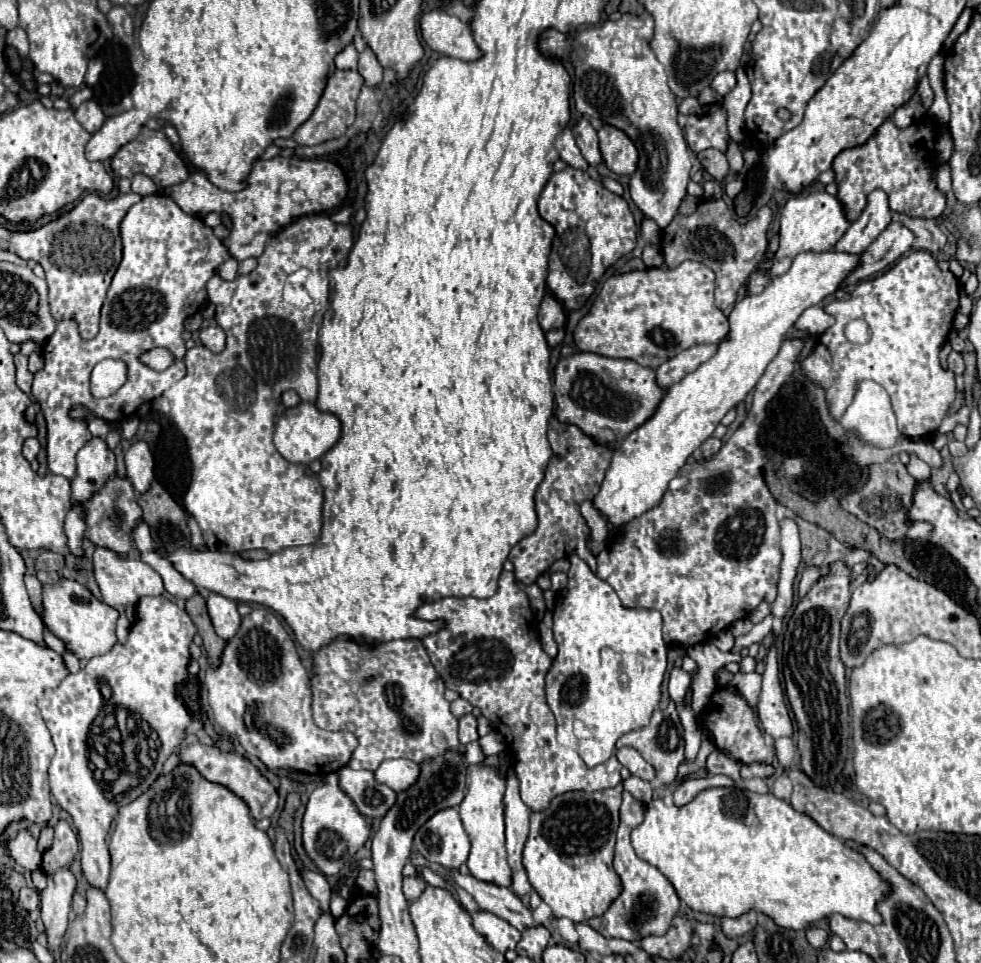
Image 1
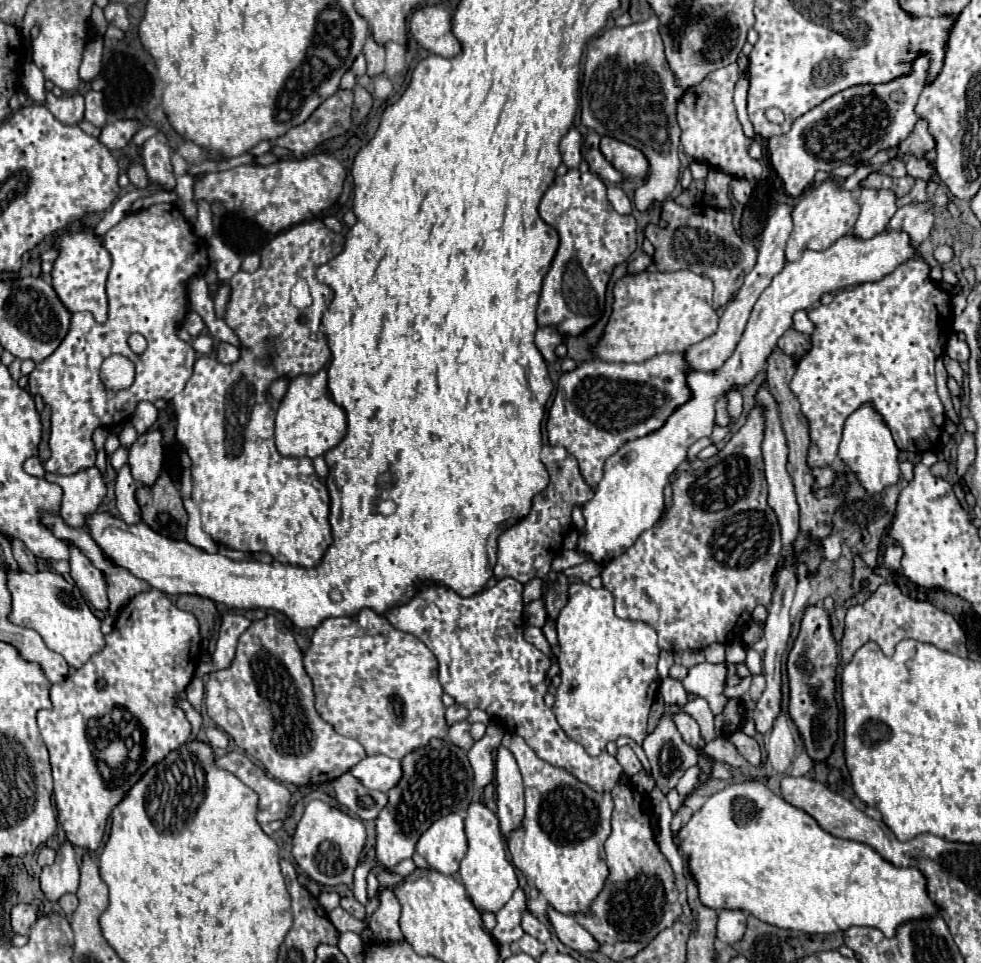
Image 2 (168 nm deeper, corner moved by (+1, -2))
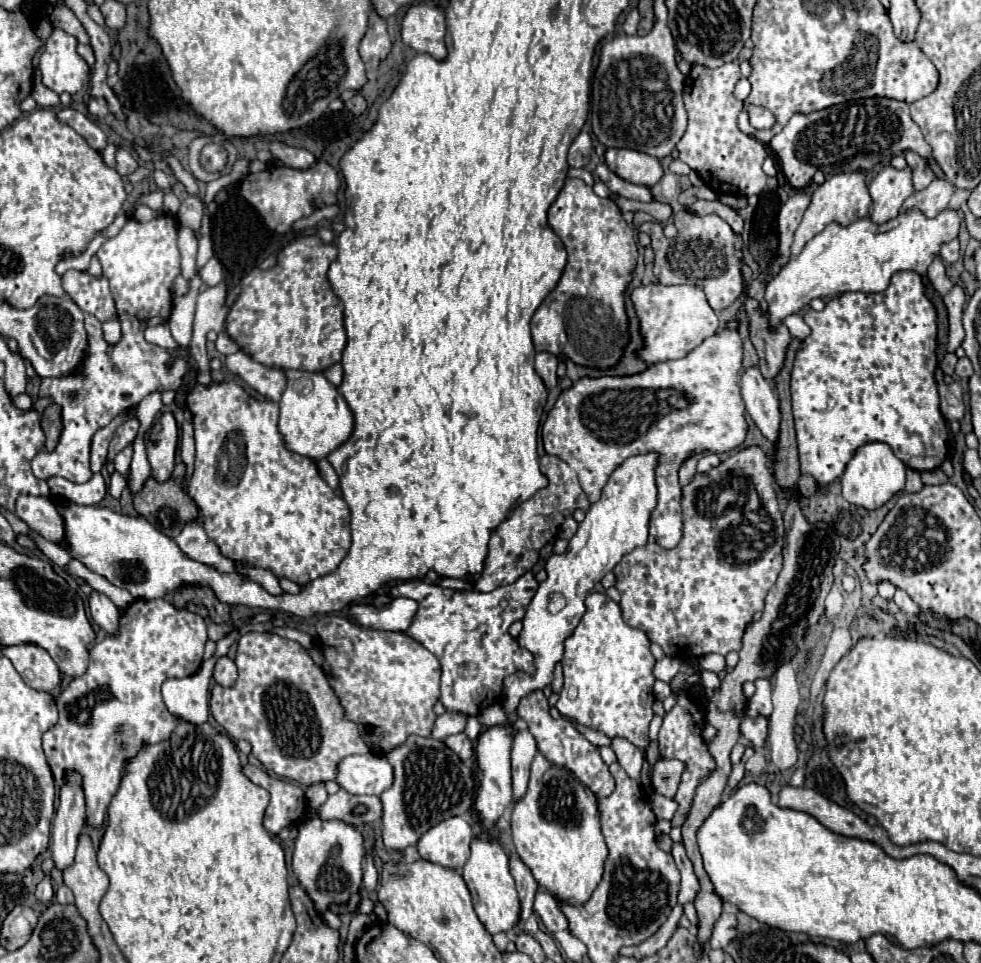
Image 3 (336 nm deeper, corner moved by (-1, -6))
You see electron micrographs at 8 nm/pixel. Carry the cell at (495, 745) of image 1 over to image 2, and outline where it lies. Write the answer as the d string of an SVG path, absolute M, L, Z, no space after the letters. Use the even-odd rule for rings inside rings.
M497 748L495 758L495 788L497 788L497 814L501 830L509 836L511 830L521 826L523 820L523 778L517 768L515 756L505 748Z

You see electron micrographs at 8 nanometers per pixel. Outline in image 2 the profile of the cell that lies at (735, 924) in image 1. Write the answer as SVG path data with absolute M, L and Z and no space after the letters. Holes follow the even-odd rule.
M721 910L717 920L717 938L727 944L735 944L737 940L741 940L745 926L747 916L741 910Z

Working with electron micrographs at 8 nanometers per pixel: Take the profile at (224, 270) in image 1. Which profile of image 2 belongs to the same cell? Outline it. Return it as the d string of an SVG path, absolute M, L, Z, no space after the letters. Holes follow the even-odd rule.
M222 284L218 288L216 297L214 297L215 313L218 318L223 318L226 304L229 300L231 293L230 286L228 284Z

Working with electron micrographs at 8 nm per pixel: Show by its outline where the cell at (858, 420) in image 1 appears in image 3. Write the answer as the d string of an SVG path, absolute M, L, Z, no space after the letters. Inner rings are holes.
M869 442L855 450L853 458L847 462L845 472L841 476L843 498L855 506L863 506L867 510L875 510L883 506L891 496L905 488L905 464L893 454L889 444Z

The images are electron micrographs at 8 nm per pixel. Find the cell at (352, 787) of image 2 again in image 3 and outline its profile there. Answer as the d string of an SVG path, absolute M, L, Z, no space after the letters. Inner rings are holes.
M339 790L319 808L319 816L323 820L343 820L351 826L371 824L381 818L381 800L379 796L353 796Z

